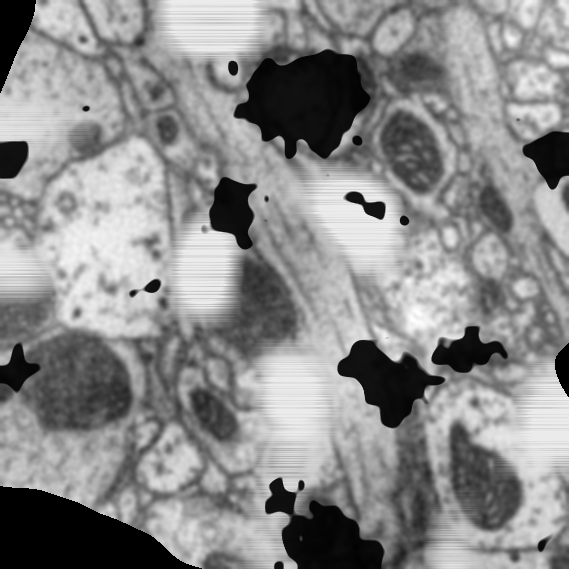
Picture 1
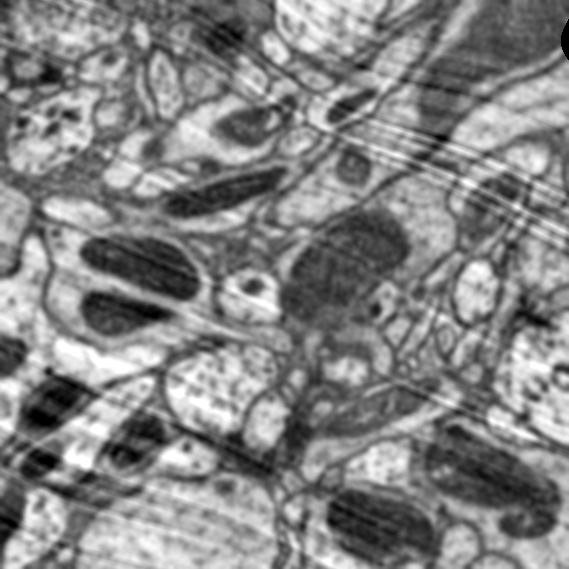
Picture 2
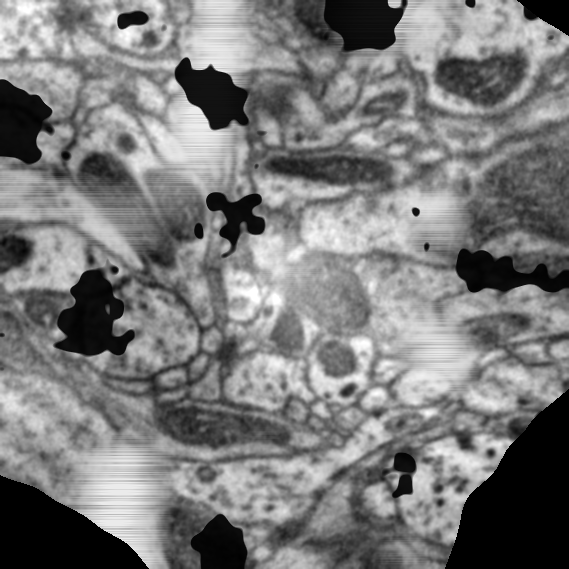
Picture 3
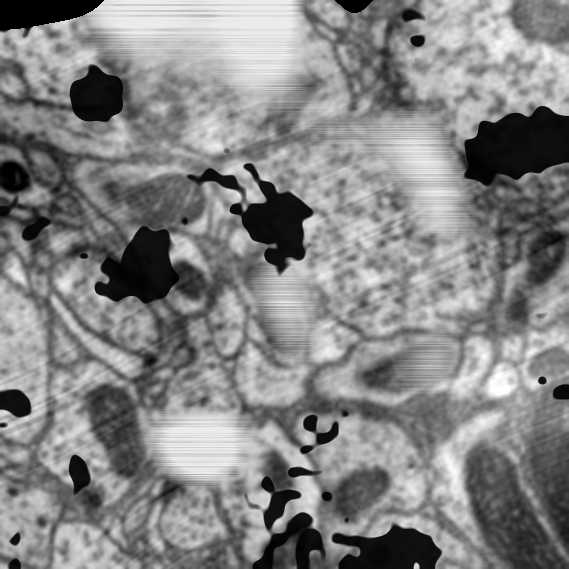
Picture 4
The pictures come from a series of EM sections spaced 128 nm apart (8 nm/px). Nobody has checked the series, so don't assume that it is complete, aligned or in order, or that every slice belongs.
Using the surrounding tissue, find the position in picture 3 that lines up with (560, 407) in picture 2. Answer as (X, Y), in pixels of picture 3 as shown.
(443, 498)

